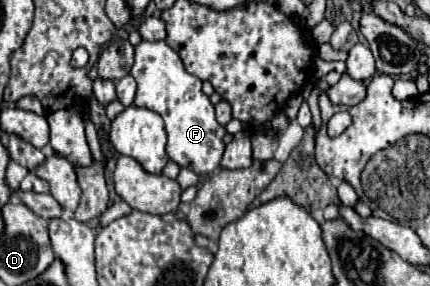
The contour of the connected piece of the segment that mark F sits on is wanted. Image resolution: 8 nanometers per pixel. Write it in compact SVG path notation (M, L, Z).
M141 42L135 46L135 64L131 68L131 76L137 80L137 96L135 106L157 112L169 136L167 154L179 164L179 168L193 170L199 178L209 176L219 168L221 156L225 152L225 126L215 120L215 108L209 102L209 96L201 90L201 80L189 74L179 58L179 54L165 42Z

